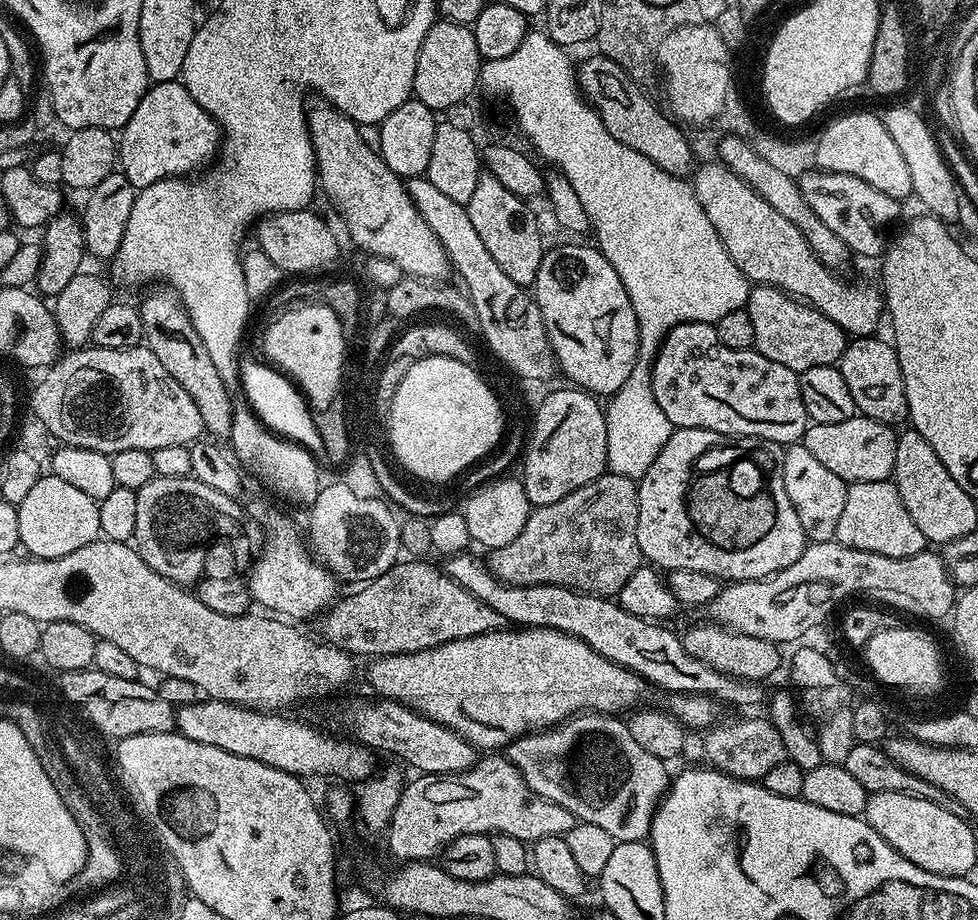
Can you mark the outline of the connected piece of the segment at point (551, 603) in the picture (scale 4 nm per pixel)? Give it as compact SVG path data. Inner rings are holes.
M467 551L451 557L447 561L448 565L446 565L448 577L451 580L457 580L466 590L470 590L470 594L474 594L474 598L486 602L486 606L494 606L494 610L498 610L498 614L502 614L509 625L526 628L549 628L550 630L570 634L574 638L586 642L586 646L590 646L598 654L602 654L602 658L606 658L610 662L638 674L649 685L654 684L656 687L661 688L664 694L681 692L691 696L711 696L713 701L720 703L721 700L724 704L733 704L736 708L744 708L740 710L751 709L748 708L751 704L756 704L760 699L762 699L761 701L765 699L764 692L760 689L763 687L757 681L739 680L733 676L727 676L710 666L706 666L706 662L698 662L698 658L690 658L690 654L686 654L677 633L672 633L668 626L663 623L654 620L643 620L634 614L630 614L615 599L606 596L591 596L588 592L576 592L573 588L563 588L553 584L539 584L538 586L510 586L509 584L503 584L488 569L487 563L481 557L479 560L478 557L472 555L471 551Z

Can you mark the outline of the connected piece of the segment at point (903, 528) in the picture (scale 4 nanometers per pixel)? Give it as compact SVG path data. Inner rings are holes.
M891 479L848 484L846 507L842 518L838 518L836 540L854 550L886 554L886 558L910 558L926 548L922 530L914 526L914 518L910 518L906 506L902 506L902 498Z

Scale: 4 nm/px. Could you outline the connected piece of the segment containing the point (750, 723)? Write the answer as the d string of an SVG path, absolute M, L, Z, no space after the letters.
M752 714L741 715L744 716L741 720L728 720L725 724L713 723L712 727L703 733L705 740L704 760L719 772L725 772L727 776L733 776L739 780L760 782L773 766L778 766L782 761L788 759L786 742L782 742L782 734L778 734L778 730L772 725L771 720L763 715L760 715L761 717L748 715Z

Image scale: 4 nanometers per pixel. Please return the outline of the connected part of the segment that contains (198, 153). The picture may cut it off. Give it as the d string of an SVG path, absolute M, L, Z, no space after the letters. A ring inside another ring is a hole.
M179 79L167 80L146 89L138 110L119 129L118 168L139 190L159 180L187 177L195 168L203 169L217 155L221 143L216 119L190 98Z

